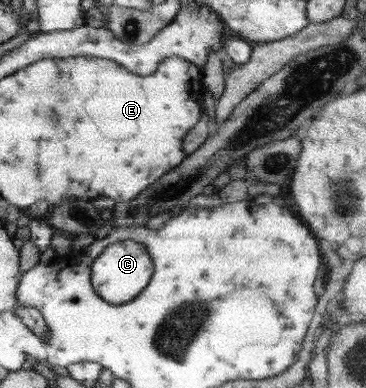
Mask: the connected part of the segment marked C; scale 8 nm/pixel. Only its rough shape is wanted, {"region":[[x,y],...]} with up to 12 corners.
{"region":[[119,240],[93,261],[90,279],[103,301],[120,305],[149,284],[144,244]]}

